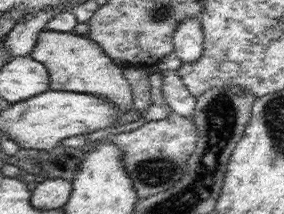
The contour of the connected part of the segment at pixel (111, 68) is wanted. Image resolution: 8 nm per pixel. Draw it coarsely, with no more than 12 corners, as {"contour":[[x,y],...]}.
{"contour":[[45,29],[30,56],[51,90],[97,95],[118,112],[133,90],[87,35]]}

